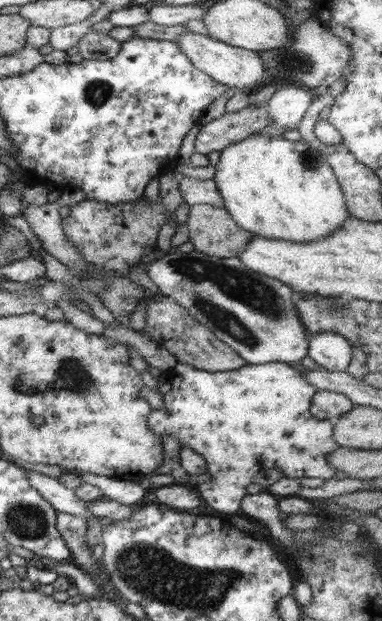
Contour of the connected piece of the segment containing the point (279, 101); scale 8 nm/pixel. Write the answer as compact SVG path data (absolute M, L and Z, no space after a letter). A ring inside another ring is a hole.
M298 84L277 87L266 107L272 126L295 129L306 116L318 92Z

